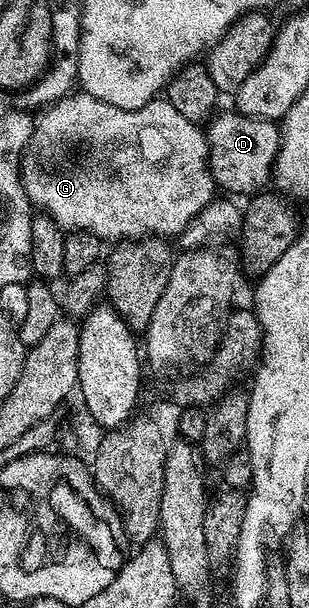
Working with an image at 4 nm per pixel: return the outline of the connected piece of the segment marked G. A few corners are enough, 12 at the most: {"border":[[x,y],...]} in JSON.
{"border":[[166,99],[46,106],[23,190],[64,231],[175,239],[217,197]]}

